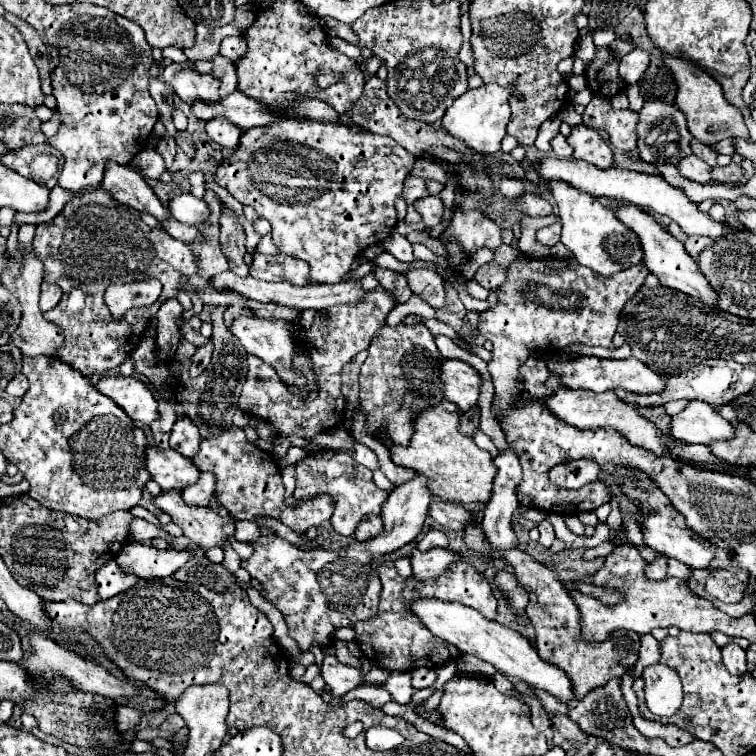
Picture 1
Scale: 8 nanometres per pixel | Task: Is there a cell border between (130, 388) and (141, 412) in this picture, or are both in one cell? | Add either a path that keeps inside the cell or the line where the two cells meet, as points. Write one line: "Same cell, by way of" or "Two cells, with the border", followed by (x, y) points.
Same cell, by way of (142, 411)

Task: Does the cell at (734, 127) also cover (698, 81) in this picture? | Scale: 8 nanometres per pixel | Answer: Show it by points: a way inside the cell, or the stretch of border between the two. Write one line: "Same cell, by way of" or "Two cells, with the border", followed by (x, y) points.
Same cell, by way of (716, 102)

